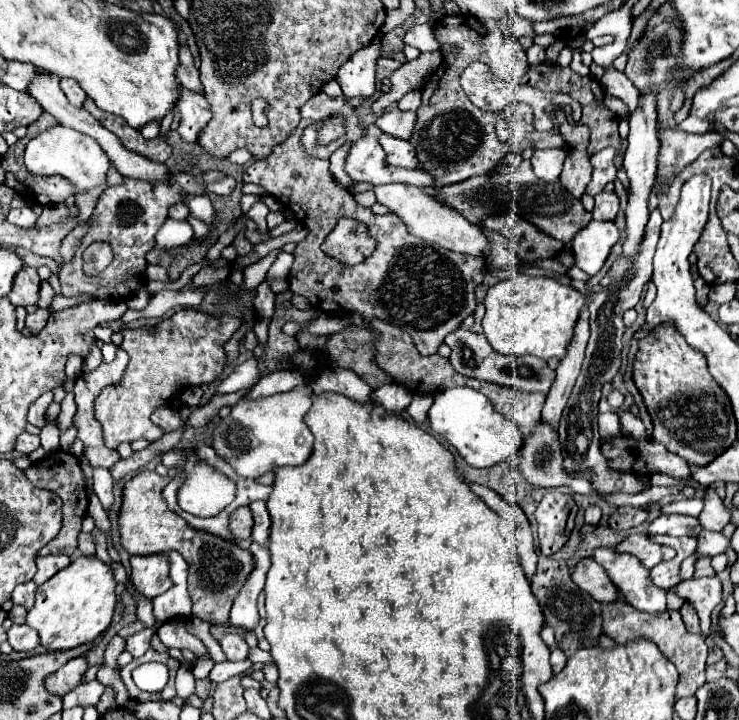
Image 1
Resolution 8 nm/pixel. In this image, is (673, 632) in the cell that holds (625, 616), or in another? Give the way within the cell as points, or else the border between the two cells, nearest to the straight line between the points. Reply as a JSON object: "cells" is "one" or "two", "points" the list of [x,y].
{"cells":"one","points":[[649,630]]}

